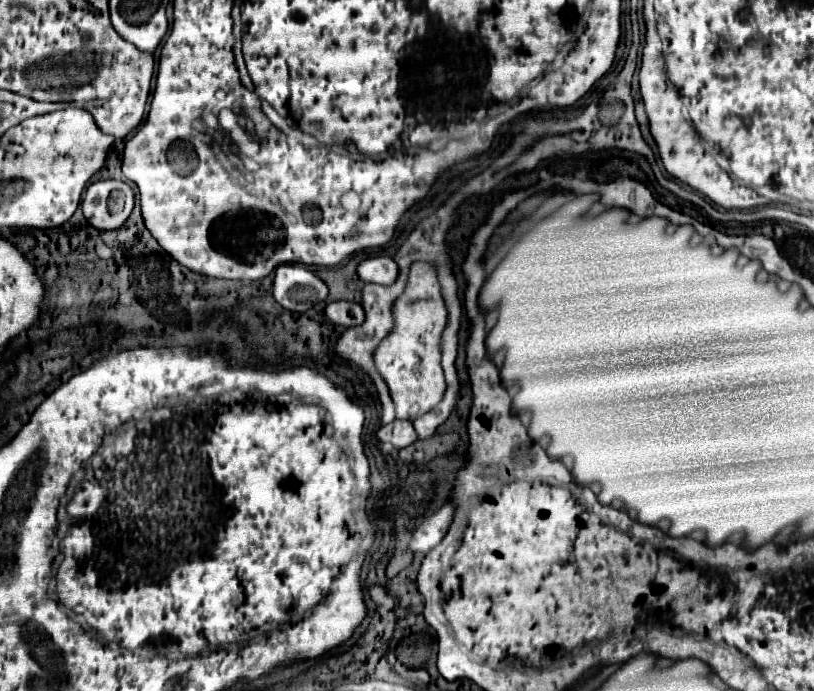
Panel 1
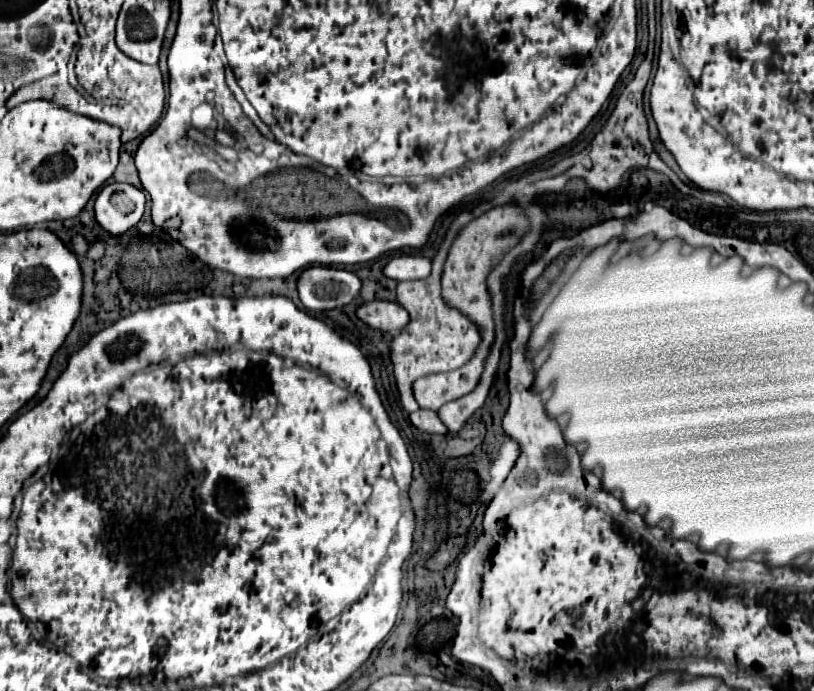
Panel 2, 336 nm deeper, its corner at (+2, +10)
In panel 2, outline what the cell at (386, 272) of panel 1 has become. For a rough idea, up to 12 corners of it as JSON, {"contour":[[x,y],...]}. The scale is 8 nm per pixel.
{"contour":[[395,256],[383,268],[387,278],[421,280],[431,274],[425,256]]}

